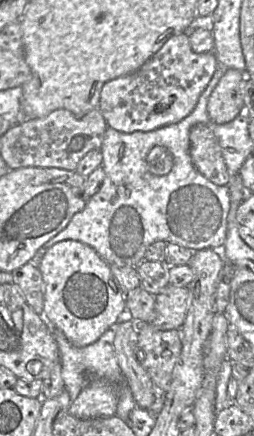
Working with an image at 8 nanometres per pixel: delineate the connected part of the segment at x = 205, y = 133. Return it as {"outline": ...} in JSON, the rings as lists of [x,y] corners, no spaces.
{"outline":[[[204,124],[194,125],[189,133],[189,142],[191,160],[197,171],[216,185],[228,185],[230,176],[222,150],[210,128]]]}

